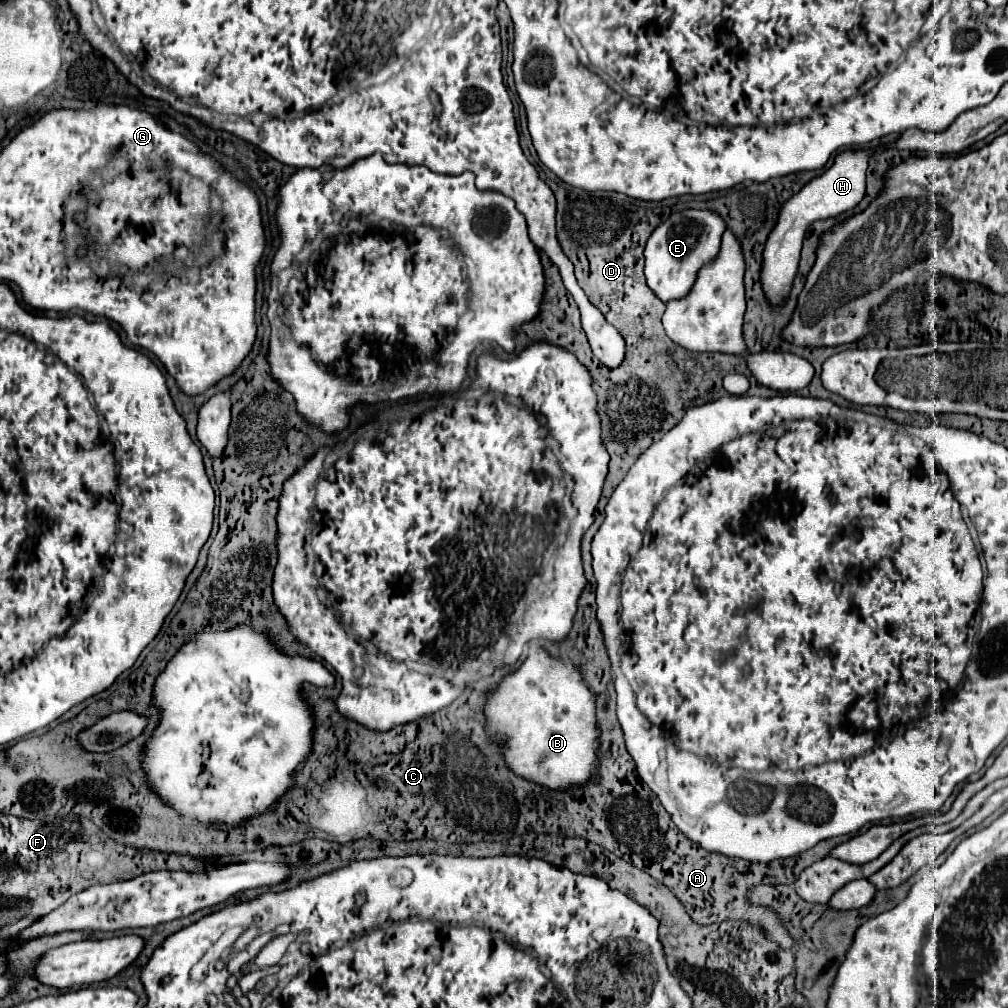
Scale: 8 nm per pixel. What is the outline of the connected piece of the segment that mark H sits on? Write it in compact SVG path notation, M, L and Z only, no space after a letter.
M864 148L864 150L846 150L840 152L834 164L814 180L810 180L798 194L794 194L780 210L778 222L768 234L764 252L762 252L762 270L760 270L760 284L770 306L782 306L792 290L792 282L798 274L800 264L800 250L806 228L828 216L838 216L842 212L852 210L864 198L864 182L866 182L866 168L870 158L878 152L878 148Z

